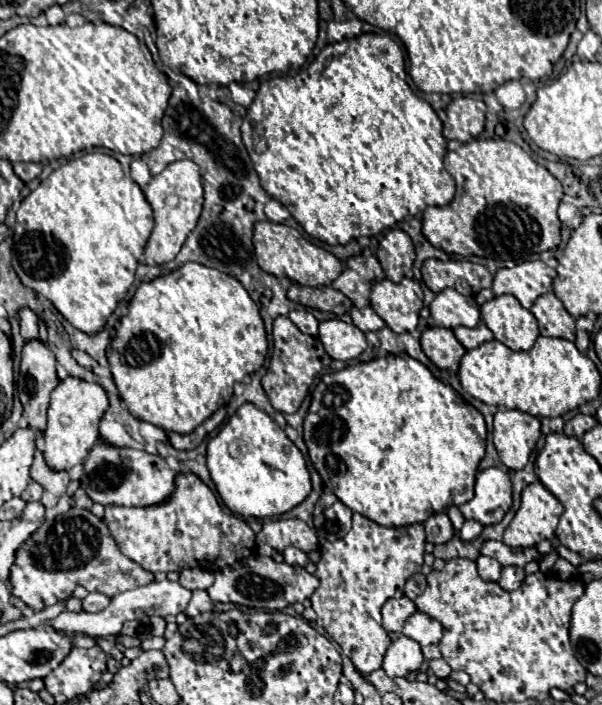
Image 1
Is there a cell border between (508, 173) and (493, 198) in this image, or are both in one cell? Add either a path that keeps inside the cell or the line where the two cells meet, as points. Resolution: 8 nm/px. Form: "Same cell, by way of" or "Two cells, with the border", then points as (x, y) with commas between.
Same cell, by way of (498, 184)

